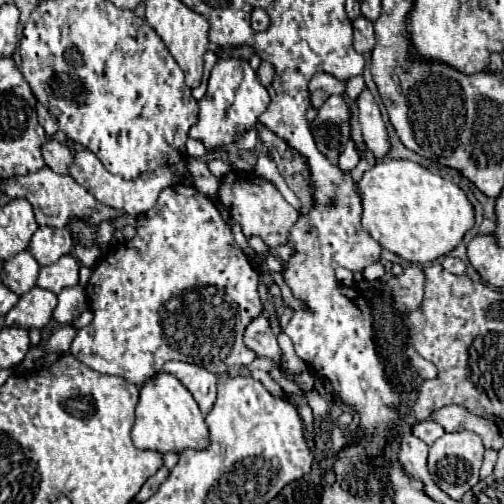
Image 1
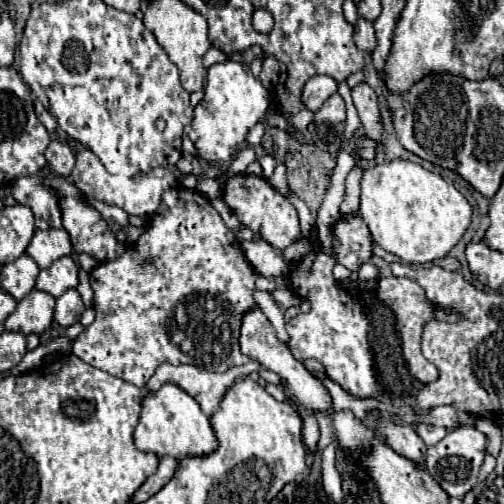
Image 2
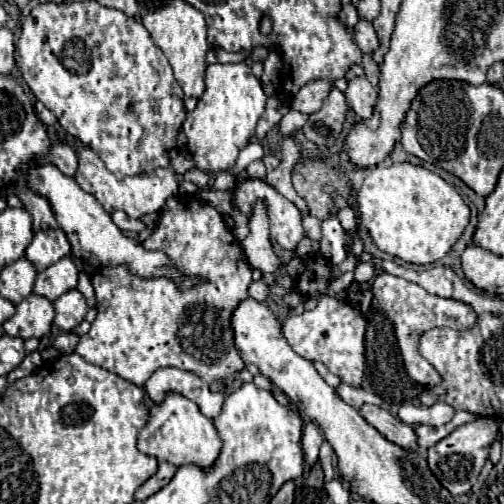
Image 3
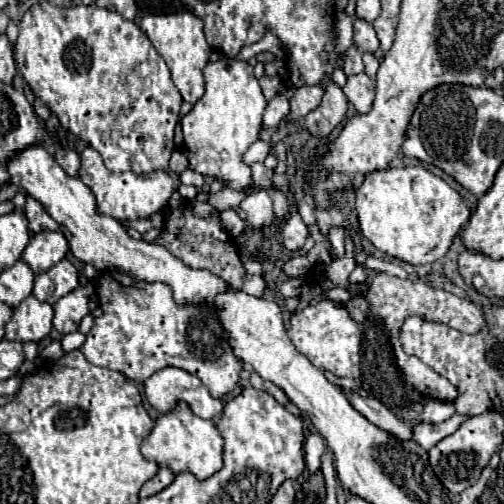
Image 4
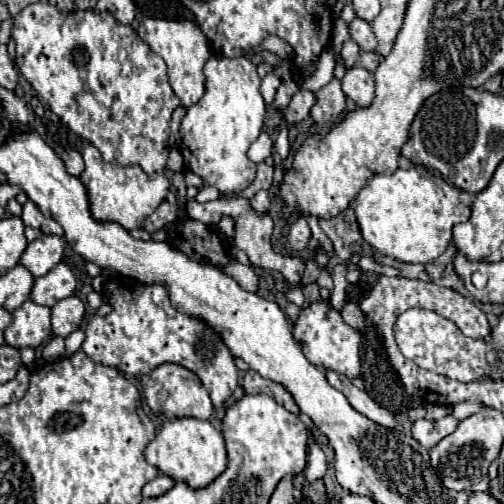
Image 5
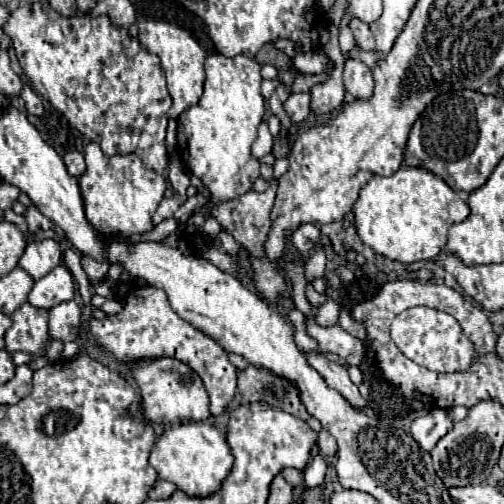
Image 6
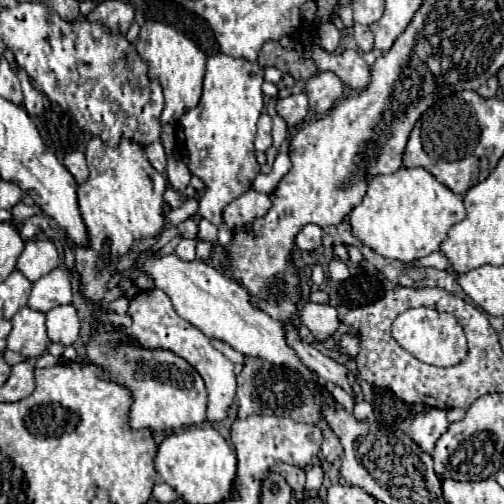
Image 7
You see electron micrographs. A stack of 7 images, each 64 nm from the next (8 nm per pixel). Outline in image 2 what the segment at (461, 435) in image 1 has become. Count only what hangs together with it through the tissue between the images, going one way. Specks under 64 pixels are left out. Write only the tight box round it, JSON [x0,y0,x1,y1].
[426,426,486,498]

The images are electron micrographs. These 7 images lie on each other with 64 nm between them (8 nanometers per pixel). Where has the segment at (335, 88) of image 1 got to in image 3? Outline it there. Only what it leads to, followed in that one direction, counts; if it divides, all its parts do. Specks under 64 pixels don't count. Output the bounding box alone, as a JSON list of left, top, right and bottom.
[290,80,332,114]

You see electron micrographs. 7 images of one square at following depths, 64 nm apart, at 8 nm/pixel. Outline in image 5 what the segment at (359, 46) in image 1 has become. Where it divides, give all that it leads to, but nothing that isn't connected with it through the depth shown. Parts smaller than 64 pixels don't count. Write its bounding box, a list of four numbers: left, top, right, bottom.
[350,18,376,52]

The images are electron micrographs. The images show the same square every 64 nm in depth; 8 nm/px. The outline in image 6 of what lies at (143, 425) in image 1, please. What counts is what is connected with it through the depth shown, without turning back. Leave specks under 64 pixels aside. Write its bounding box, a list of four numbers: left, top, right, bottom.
[150,422,234,498]

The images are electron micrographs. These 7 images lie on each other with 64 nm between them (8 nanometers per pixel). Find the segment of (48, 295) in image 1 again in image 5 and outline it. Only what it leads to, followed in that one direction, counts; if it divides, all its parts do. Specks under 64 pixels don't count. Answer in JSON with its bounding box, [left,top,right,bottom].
[4,300,50,348]

